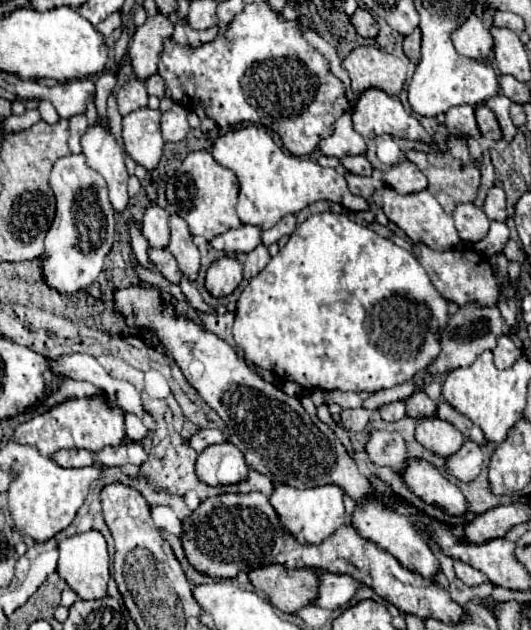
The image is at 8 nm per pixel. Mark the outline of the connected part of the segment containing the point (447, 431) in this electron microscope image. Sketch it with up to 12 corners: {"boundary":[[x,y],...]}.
{"boundary":[[438,416],[418,420],[416,440],[446,458],[464,434]]}

